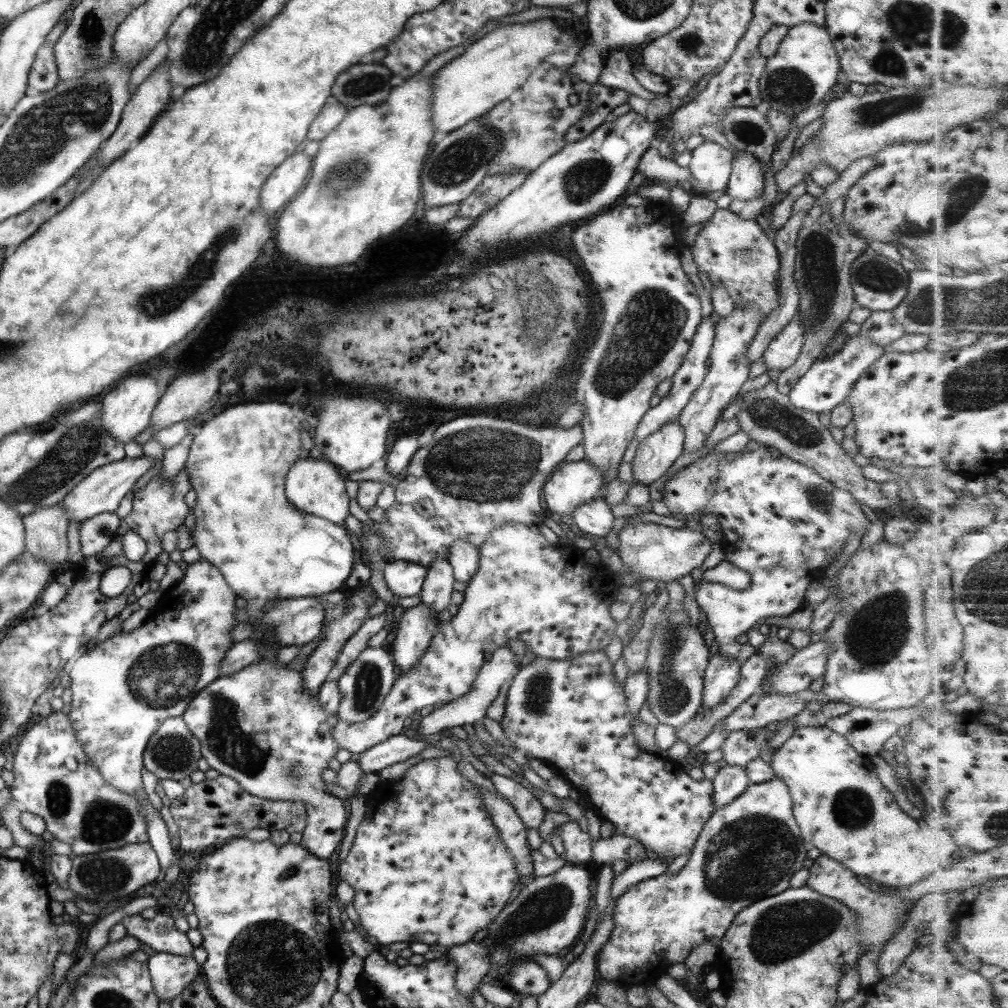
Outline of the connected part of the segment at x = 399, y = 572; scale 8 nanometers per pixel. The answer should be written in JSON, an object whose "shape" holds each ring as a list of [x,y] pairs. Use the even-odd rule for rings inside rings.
{"shape":[[[402,560],[389,561],[384,565],[383,580],[387,588],[399,597],[420,594],[426,568]]]}

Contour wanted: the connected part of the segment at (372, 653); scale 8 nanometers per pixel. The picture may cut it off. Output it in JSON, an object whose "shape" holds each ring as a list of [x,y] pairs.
{"shape":[[[367,646],[359,652],[349,663],[349,666],[340,674],[336,682],[341,697],[335,712],[338,720],[348,723],[364,722],[366,718],[379,710],[385,695],[394,683],[393,664],[392,658],[389,657],[389,651],[382,649],[381,646]]]}

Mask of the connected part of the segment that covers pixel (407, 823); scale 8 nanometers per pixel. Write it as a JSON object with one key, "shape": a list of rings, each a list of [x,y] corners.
{"shape":[[[453,754],[411,765],[397,784],[390,784],[391,790],[385,792],[385,804],[393,806],[393,810],[366,806],[347,856],[336,865],[339,881],[354,891],[351,904],[361,928],[380,945],[414,942],[448,949],[466,944],[477,930],[493,922],[517,884],[513,857],[507,855],[497,829],[491,826],[477,785],[455,771],[456,763],[457,754]]]}

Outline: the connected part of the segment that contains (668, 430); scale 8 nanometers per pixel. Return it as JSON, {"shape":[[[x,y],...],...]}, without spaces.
{"shape":[[[677,419],[673,420],[673,422],[665,422],[655,432],[643,437],[638,442],[634,457],[630,461],[634,484],[648,488],[652,482],[665,474],[677,456],[684,452],[683,443],[684,430]]]}

